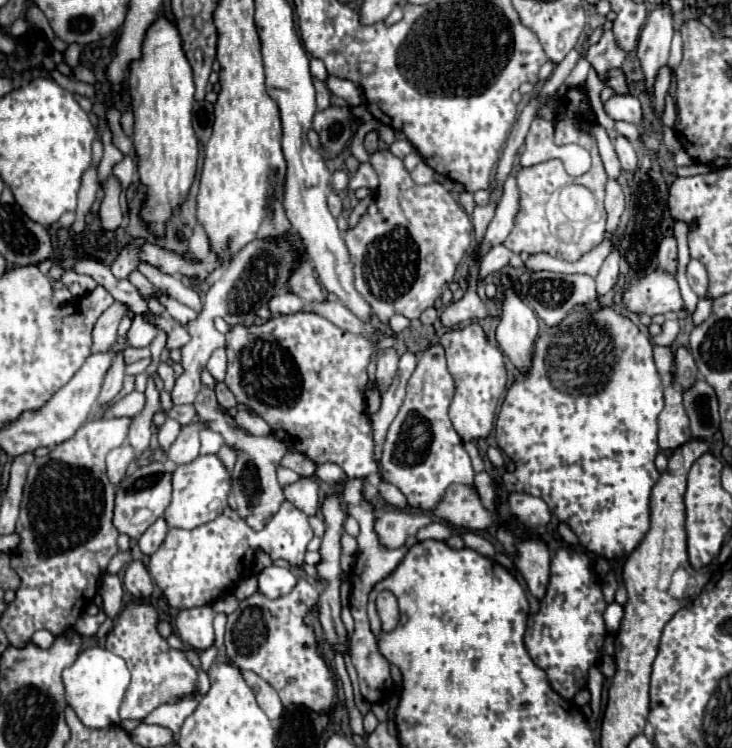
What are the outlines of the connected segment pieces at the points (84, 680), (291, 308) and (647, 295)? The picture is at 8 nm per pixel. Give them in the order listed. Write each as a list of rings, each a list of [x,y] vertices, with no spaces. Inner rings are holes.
[[[103,647],[83,649],[77,661],[63,671],[65,699],[75,709],[83,725],[87,725],[89,729],[107,729],[111,725],[121,723],[119,707],[123,703],[129,681],[131,681],[131,675],[125,661]]]
[[[281,293],[281,295],[275,295],[271,301],[269,301],[269,311],[273,315],[289,315],[289,313],[297,313],[301,311],[303,307],[303,301],[293,295],[293,293]]]
[[[651,271],[645,273],[643,277],[639,277],[639,281],[631,281],[631,285],[627,285],[625,293],[623,293],[623,305],[631,311],[631,313],[647,313],[649,317],[659,315],[659,313],[669,313],[669,311],[679,311],[683,309],[683,299],[679,293],[679,285],[673,277],[673,273],[663,273],[663,271]]]

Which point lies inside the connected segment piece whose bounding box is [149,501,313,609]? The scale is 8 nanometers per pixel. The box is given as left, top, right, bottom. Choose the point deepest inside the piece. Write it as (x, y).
(192, 568)

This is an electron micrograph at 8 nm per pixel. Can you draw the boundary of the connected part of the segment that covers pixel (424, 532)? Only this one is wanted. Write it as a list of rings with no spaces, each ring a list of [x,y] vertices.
[[[435,521],[427,527],[423,527],[419,533],[417,533],[417,539],[419,541],[425,541],[425,539],[439,539],[439,541],[445,541],[455,529],[449,525],[449,523],[443,523],[443,521]]]

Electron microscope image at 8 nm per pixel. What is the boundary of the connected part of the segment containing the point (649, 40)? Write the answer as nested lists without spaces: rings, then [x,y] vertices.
[[[657,7],[649,13],[637,43],[637,59],[645,75],[645,93],[653,97],[653,85],[661,67],[669,61],[669,47],[673,37],[673,17],[669,7]]]

